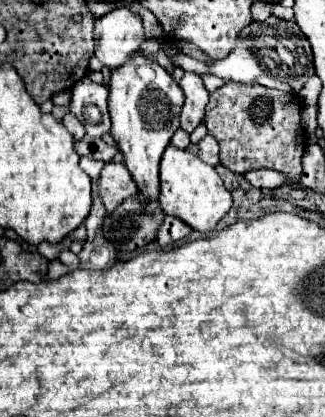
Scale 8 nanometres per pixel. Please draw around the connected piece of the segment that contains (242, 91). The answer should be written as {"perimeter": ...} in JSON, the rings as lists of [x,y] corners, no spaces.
{"perimeter":[[[226,81],[210,93],[204,125],[220,143],[220,163],[228,171],[242,175],[252,169],[274,169],[288,177],[288,185],[298,185],[306,139],[300,125],[300,99],[296,95],[268,89],[260,83]]]}

